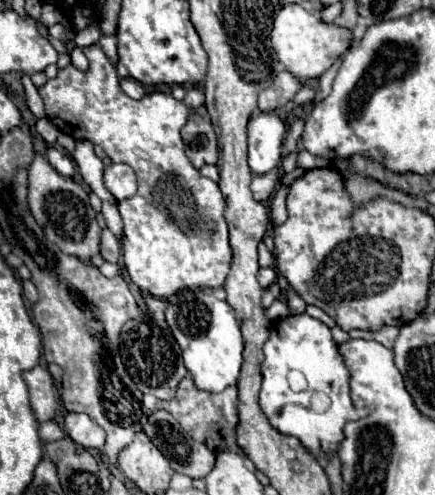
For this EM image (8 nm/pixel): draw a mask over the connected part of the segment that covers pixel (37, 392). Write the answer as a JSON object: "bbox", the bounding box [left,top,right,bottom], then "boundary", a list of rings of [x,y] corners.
{"bbox":[24,366,58,422],"boundary":[[[36,366],[34,370],[24,374],[24,382],[30,392],[30,408],[38,422],[48,422],[56,418],[58,402],[54,396],[54,384],[52,376],[46,368]]]}

